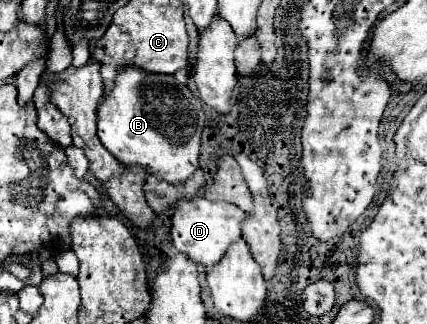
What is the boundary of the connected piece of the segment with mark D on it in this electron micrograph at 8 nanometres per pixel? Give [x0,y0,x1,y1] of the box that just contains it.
[172,196,246,268]

